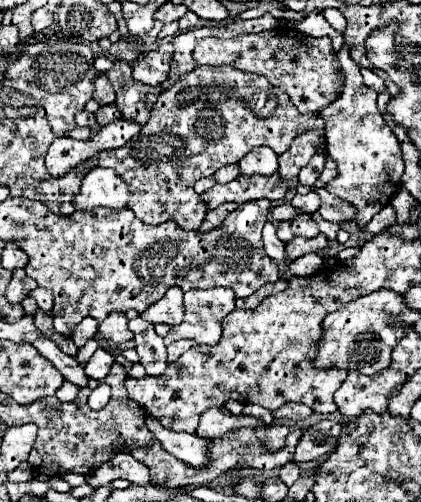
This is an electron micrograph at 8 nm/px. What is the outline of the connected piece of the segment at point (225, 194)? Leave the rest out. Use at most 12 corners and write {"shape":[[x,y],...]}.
{"shape":[[278,173],[240,175],[200,197],[208,211],[222,203],[280,201],[288,185]]}

